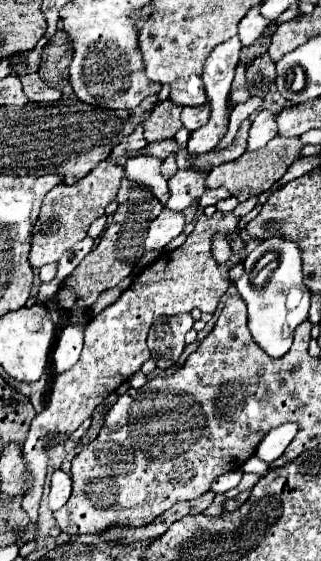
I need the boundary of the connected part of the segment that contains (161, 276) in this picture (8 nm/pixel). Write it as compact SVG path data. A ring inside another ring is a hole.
M232 212L228 214L214 214L212 218L200 214L196 228L192 234L186 238L186 242L176 248L174 252L162 254L158 260L154 260L150 266L142 270L142 274L122 292L122 296L102 310L98 316L94 316L84 334L84 348L80 354L80 360L66 372L58 374L48 408L38 414L32 420L28 438L24 442L24 456L28 462L28 468L34 476L32 490L28 496L22 500L22 508L30 518L30 524L24 532L18 534L18 542L26 544L34 540L34 528L38 520L38 506L42 498L42 488L44 488L44 476L46 476L46 438L56 438L64 440L68 438L90 414L94 408L110 394L114 392L120 384L124 384L132 374L140 370L140 366L150 358L150 350L146 346L146 336L150 326L162 318L162 316L176 316L182 312L192 312L198 308L200 312L210 312L214 314L218 308L220 298L226 294L230 288L230 270L240 264L240 256L236 254L238 250L244 248L244 240L240 236L240 218L236 218ZM216 234L232 236L230 246L232 246L232 256L226 262L216 262L212 256L212 238Z

